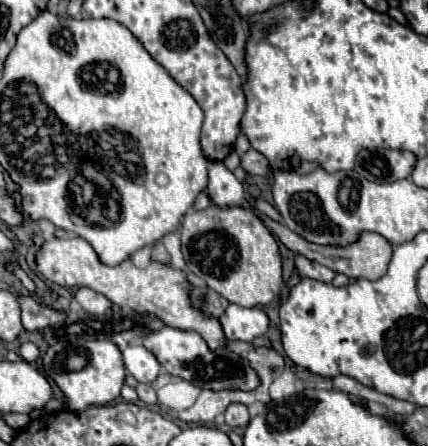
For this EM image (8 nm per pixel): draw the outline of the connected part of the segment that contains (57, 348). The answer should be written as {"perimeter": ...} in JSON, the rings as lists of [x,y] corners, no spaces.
{"perimeter":[[[86,341],[82,343],[56,343],[50,345],[44,355],[44,371],[66,395],[66,407],[70,411],[82,411],[92,405],[110,405],[120,399],[126,369],[120,349],[110,341]]]}

